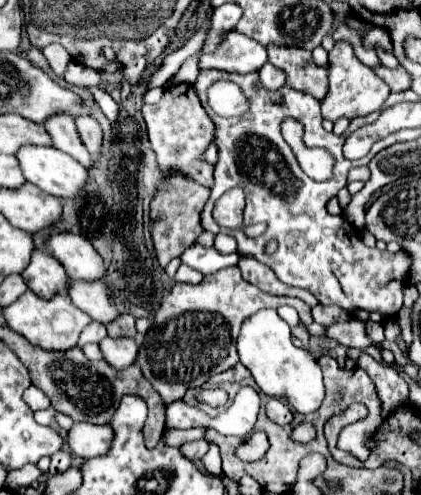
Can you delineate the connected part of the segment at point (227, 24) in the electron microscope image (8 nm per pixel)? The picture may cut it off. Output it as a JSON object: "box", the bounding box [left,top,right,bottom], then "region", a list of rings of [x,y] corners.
{"box":[199,4,243,54],"region":[[[223,4],[219,8],[215,8],[213,12],[213,20],[211,20],[211,30],[209,30],[209,36],[205,40],[205,46],[199,54],[203,52],[211,52],[215,48],[215,44],[219,44],[221,40],[221,34],[233,30],[239,22],[239,18],[243,16],[243,8],[237,6],[237,4]]]}

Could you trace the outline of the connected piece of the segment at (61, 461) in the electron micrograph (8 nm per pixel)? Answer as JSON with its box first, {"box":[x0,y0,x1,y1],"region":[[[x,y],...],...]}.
{"box":[49,452,71,476],"region":[[[57,452],[51,456],[51,466],[49,466],[49,476],[57,476],[69,468],[71,456],[67,452]]]}

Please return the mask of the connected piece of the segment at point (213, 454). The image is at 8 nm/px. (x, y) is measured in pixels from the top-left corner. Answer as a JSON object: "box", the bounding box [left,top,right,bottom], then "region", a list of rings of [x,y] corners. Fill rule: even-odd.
{"box":[202,444,222,476],"region":[[[210,444],[209,451],[202,458],[205,469],[216,476],[222,473],[220,451],[217,445]]]}

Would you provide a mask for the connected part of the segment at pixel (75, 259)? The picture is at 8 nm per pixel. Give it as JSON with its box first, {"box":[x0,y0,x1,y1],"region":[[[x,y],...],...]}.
{"box":[45,232,105,280],"region":[[[71,232],[51,234],[45,238],[45,250],[63,264],[69,278],[99,280],[105,272],[101,256],[85,236]]]}

